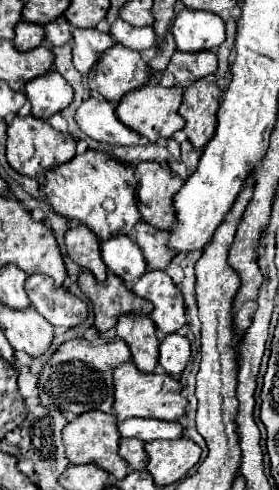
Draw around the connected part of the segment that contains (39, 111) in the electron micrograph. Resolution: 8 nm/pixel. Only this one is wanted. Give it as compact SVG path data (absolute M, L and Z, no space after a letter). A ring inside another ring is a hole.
M49 71L47 75L31 79L25 85L25 95L33 105L33 115L49 119L53 113L59 113L71 103L73 89L61 73Z

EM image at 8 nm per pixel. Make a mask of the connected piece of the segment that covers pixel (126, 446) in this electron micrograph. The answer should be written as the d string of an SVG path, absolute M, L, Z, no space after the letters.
M121 439L119 441L119 455L125 459L131 471L139 471L147 467L147 455L143 451L143 443L139 439Z

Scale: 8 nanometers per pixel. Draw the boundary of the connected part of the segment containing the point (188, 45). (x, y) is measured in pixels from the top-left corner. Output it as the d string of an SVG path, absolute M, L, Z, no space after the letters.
M183 9L175 17L171 33L181 51L215 49L225 41L225 21L207 11Z

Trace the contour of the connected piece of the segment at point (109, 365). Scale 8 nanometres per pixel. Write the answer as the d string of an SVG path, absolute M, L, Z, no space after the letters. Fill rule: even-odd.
M119 337L65 341L43 365L43 371L39 375L39 399L45 407L61 413L81 415L95 409L109 413L113 407L113 369L129 359L131 351Z

